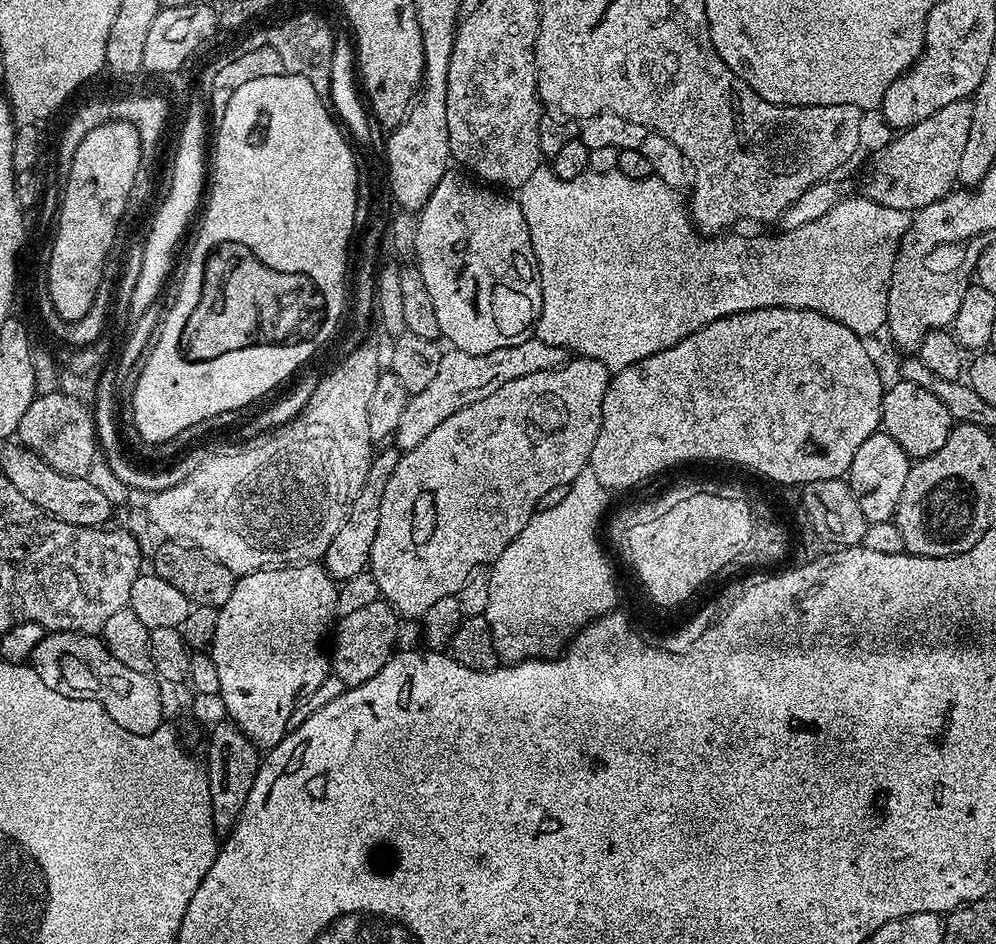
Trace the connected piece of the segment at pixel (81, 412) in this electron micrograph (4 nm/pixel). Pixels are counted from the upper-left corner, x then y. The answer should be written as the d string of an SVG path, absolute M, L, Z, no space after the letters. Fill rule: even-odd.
M66 391L37 395L30 402L16 431L19 443L37 452L54 470L67 476L87 477L92 464L98 460L98 441L93 409L85 401Z

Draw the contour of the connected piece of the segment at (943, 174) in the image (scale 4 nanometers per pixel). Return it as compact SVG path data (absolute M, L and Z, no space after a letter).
M971 99L950 102L950 106L942 106L938 114L930 114L913 128L905 128L876 157L868 168L868 177L864 180L863 195L878 202L882 206L890 206L890 210L902 210L909 214L930 206L944 199L958 184L958 165L962 163L962 150L966 147L966 138L970 134L970 121L974 115Z

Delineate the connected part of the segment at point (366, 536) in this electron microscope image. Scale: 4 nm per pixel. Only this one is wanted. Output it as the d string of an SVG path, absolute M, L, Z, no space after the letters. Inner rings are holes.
M389 446L375 453L372 465L366 474L366 482L362 482L362 490L351 506L348 517L338 526L338 534L334 534L334 542L322 557L324 568L339 582L346 578L354 578L354 574L362 574L369 567L370 550L374 546L374 534L378 534L378 510L382 506L382 490L386 490L386 482L390 474L394 474L394 466L398 466L401 453Z

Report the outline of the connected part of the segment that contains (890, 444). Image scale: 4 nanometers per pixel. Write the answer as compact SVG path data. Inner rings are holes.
M878 430L862 446L858 446L858 454L854 454L854 462L848 467L846 479L854 490L854 498L858 498L858 507L866 514L869 524L892 520L896 514L898 498L902 498L902 486L906 486L906 478L910 467L910 458L890 438L890 434Z

